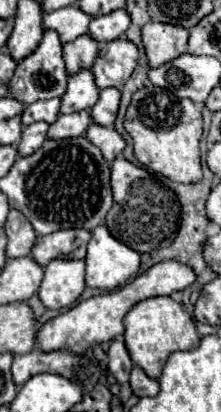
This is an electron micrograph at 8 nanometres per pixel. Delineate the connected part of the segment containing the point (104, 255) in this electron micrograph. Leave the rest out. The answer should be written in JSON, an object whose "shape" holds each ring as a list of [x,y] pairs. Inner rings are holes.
{"shape":[[[104,225],[92,231],[86,255],[86,285],[94,289],[114,291],[128,283],[138,271],[140,255],[116,241]]]}

